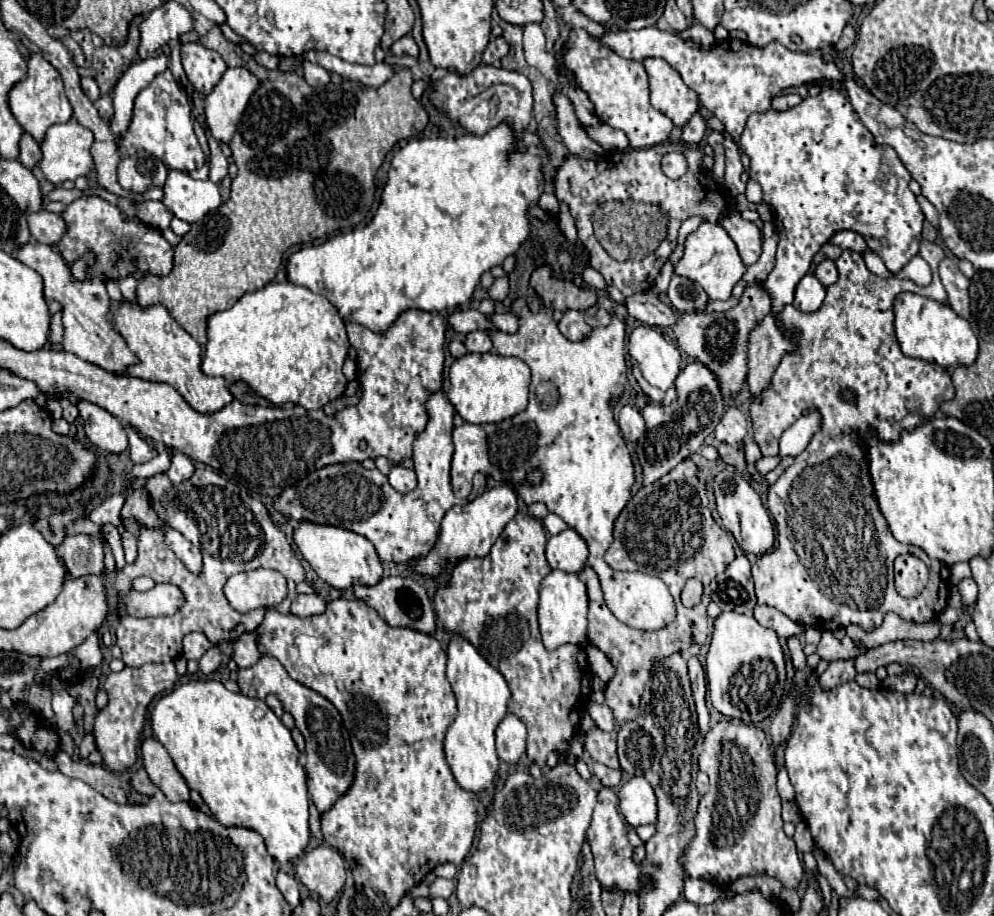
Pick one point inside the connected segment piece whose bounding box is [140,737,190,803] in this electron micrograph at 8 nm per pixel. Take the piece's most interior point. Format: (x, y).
(157, 762)

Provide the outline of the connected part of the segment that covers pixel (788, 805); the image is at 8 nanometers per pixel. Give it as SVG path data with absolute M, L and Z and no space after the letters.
M782 802L782 819L784 822L794 823L794 825L802 821L802 815L800 815L800 811L798 811L794 802Z

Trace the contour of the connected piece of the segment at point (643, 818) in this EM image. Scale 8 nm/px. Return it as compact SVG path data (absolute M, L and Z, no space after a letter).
M632 777L622 785L620 793L620 811L628 825L640 827L656 823L656 797L652 785L644 777Z

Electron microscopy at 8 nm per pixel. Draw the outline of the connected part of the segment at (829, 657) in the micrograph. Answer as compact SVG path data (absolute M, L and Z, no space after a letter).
M822 631L822 639L818 643L818 655L824 661L834 661L834 659L854 659L858 655L864 655L868 649L858 647L850 637L836 639L830 631Z

